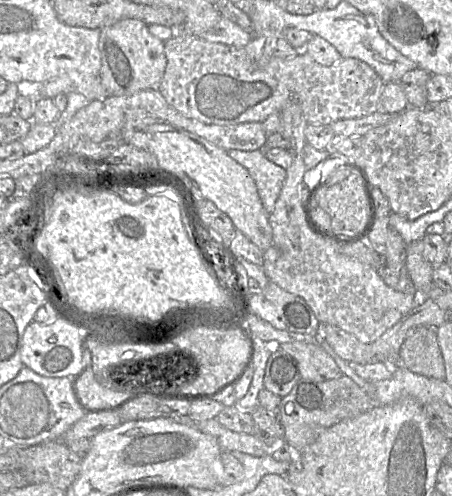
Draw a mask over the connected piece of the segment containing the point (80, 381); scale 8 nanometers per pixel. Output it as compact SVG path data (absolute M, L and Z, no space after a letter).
M90 366L74 379L74 392L86 411L117 409L135 394L114 391L99 384Z

